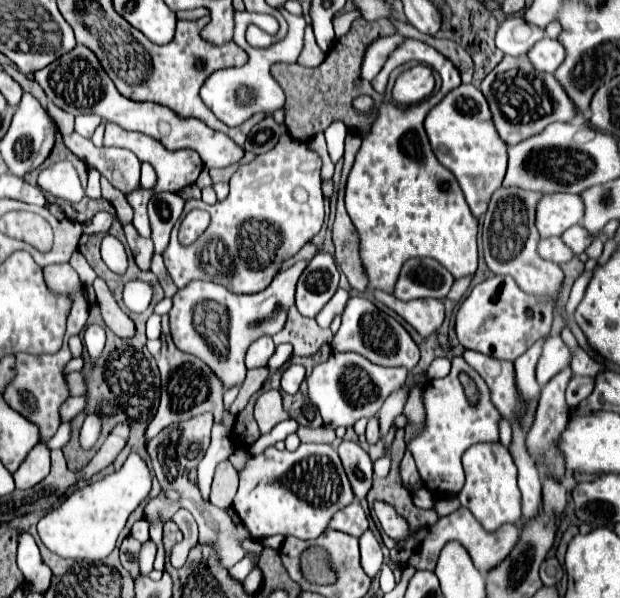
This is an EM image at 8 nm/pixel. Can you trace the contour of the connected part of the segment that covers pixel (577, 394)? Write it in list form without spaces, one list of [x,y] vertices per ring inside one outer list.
[[[572,376],[566,388],[566,402],[570,408],[576,408],[594,388],[594,380],[590,376]]]

